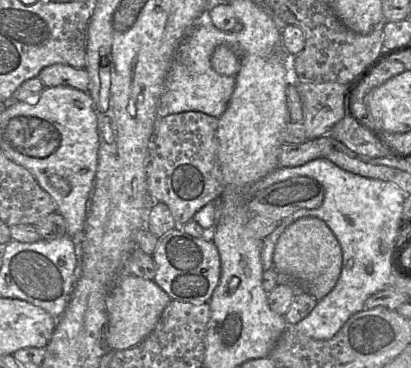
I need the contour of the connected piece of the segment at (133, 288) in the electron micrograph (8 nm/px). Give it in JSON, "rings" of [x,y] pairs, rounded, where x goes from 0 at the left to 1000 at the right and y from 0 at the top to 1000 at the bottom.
{"rings":[[[304,742],[260,807],[260,932],[270,954],[307,951],[341,935],[380,889],[416,807],[375,761]]]}

